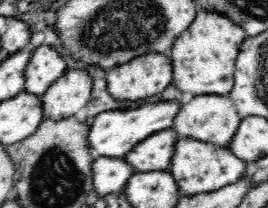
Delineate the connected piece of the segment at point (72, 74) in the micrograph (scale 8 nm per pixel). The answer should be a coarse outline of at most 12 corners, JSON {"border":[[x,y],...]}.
{"border":[[66,69],[41,96],[45,115],[80,115],[93,92],[84,69]]}

